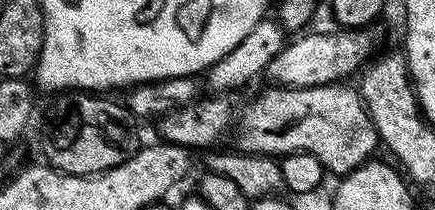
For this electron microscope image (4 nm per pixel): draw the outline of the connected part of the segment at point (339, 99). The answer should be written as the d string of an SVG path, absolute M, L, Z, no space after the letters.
M342 84L312 85L307 89L271 88L270 101L266 97L258 101L253 148L266 155L311 153L320 159L323 170L331 169L337 175L367 164L380 138L374 132L374 123L361 96L346 85L338 85Z

